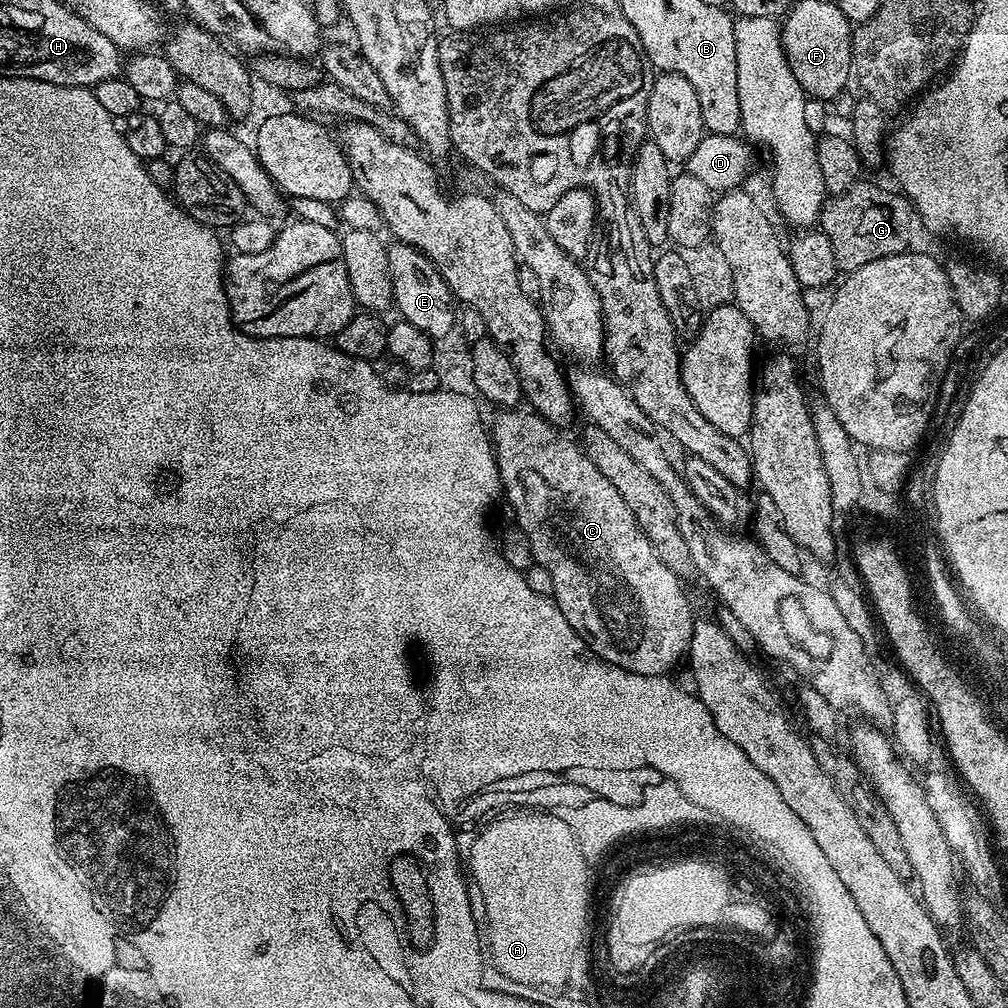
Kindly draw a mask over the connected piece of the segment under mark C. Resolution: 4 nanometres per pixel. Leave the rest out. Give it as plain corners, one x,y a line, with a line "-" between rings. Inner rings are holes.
500,410
495,413
497,416
490,420
492,451
496,454
496,465
500,471
503,495
505,497
508,495
508,500
512,503
513,510
516,511
516,520
520,523
517,524
519,531
524,532
530,542
533,561
550,570
550,575
553,578
552,596
562,610
566,622
570,622
570,626
574,626
576,633
584,639
586,646
590,646
590,650
594,650
594,654
598,654
598,658
618,666
622,670
630,670
634,674
646,674
647,676
662,676
671,673
670,670
675,666
676,659
679,656
681,659
687,653
688,644
692,640
692,625
694,623
692,608
688,605
688,596
684,593
683,586
680,585
683,584
681,577
666,570
662,558
658,558
658,554
654,554
654,546
650,546
650,538
646,538
646,534
642,534
638,522
634,522
634,514
630,514
630,506
626,506
622,494
618,494
618,490
614,486
610,486
606,474
602,474
602,470
598,470
598,466
594,466
594,462
590,462
583,447
577,441
575,444
574,441
567,440
560,433
563,431
559,427
549,424
535,412
520,411

